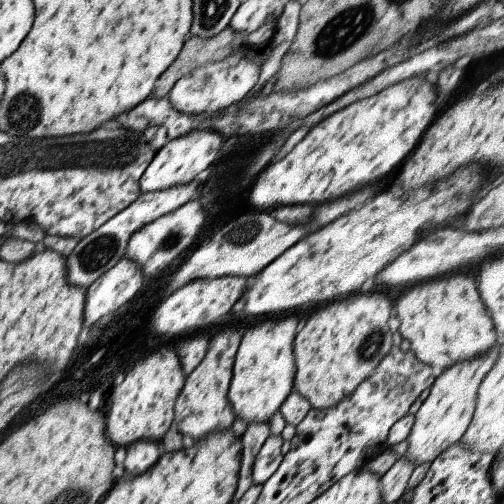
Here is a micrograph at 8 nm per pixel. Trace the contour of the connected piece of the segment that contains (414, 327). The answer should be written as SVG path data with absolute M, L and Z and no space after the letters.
M458 273L416 284L398 298L396 310L393 313L400 319L398 331L402 335L402 339L407 339L410 342L410 351L416 356L417 360L420 360L426 366L432 366L437 372L441 372L454 367L454 364L474 360L476 356L486 354L492 348L496 348L497 335L494 324L492 324L489 311L483 304L478 292L478 286L476 286L474 278L470 278L468 274Z

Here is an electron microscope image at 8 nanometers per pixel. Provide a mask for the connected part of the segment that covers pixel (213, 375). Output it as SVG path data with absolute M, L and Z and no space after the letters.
M226 328L216 336L209 335L209 348L204 360L185 378L185 386L176 400L174 426L182 436L188 435L197 441L208 438L212 432L231 429L235 414L228 402L228 392L241 338L234 328Z

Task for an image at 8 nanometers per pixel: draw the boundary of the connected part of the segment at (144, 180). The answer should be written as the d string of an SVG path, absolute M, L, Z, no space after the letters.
M194 130L190 134L184 134L176 140L169 141L156 153L146 171L143 172L139 181L140 192L156 192L172 188L172 186L180 186L180 184L190 184L193 179L211 172L220 158L225 140L222 134L212 132L212 130Z

